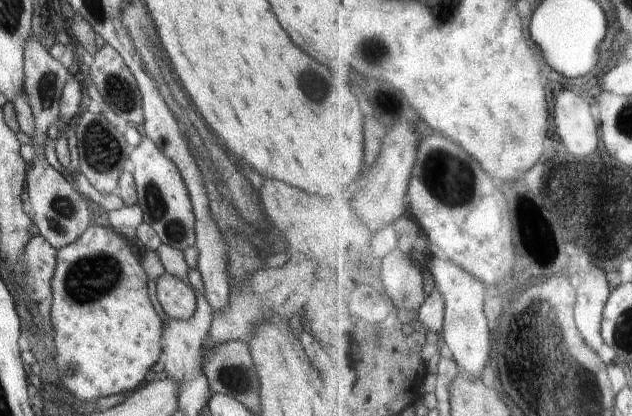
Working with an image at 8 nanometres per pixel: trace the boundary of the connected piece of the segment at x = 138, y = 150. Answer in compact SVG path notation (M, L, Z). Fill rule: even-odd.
M146 136L141 137L138 145L130 148L129 156L130 170L137 191L137 204L142 210L144 223L152 226L162 244L180 251L195 247L196 218L193 205L186 183L176 165Z

